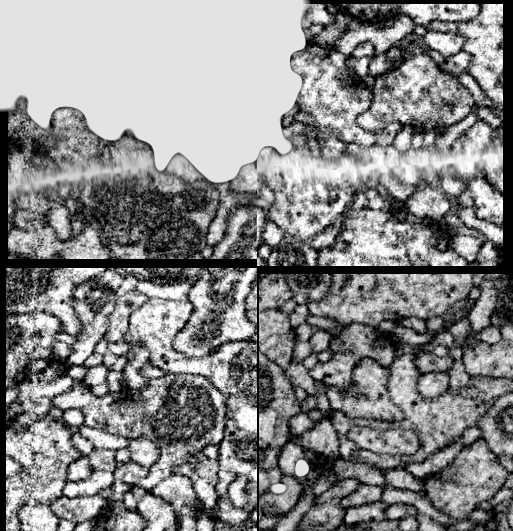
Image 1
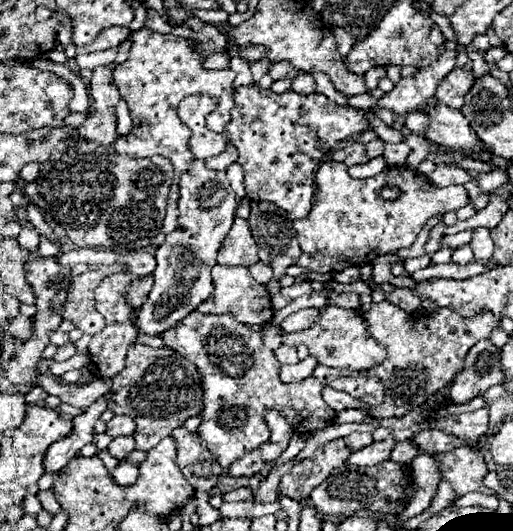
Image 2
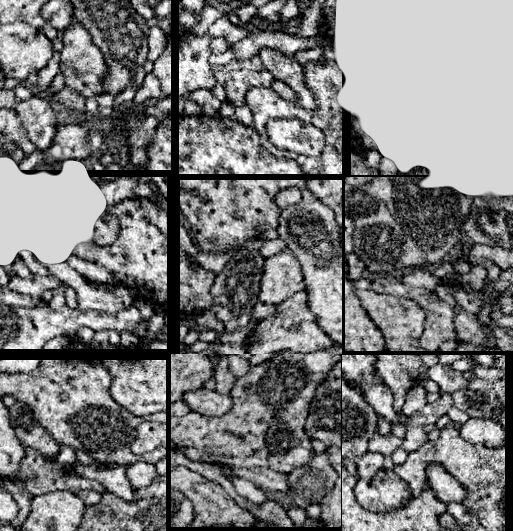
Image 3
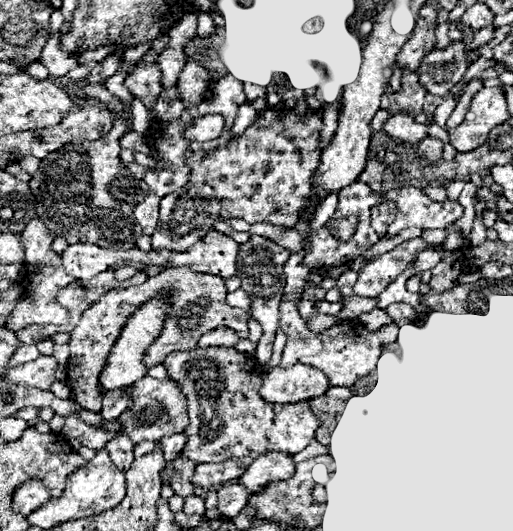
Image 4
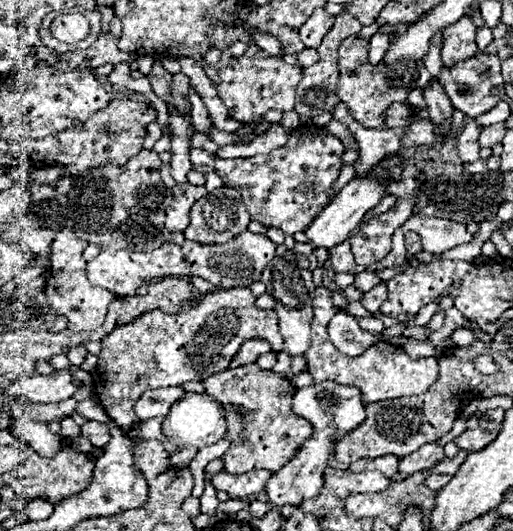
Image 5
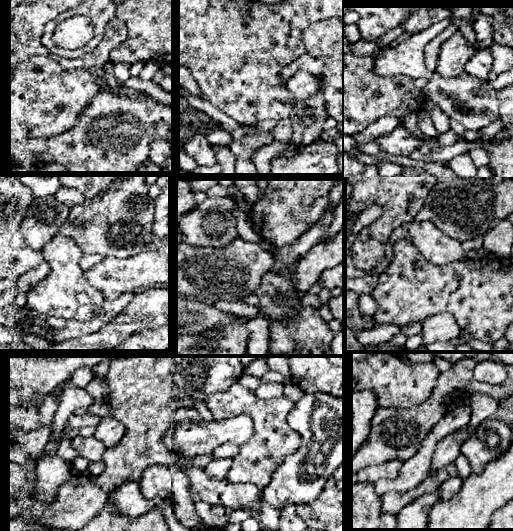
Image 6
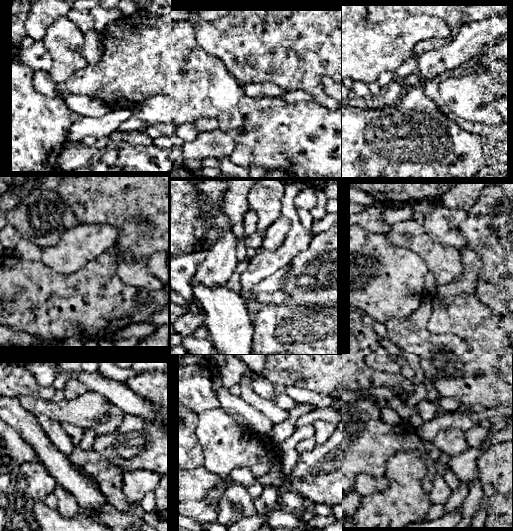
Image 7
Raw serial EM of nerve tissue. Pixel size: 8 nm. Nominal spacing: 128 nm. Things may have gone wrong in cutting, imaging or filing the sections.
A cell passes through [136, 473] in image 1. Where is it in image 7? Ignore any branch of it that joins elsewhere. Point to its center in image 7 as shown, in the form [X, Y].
[364, 486]

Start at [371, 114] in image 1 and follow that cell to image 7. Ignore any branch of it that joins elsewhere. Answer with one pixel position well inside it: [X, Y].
[63, 39]

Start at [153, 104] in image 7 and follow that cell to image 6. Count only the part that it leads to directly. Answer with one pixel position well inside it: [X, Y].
[401, 143]

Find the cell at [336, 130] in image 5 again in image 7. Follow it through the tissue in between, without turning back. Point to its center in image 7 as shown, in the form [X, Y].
[160, 185]

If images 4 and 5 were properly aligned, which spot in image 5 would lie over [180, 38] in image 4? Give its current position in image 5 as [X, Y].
[212, 51]

